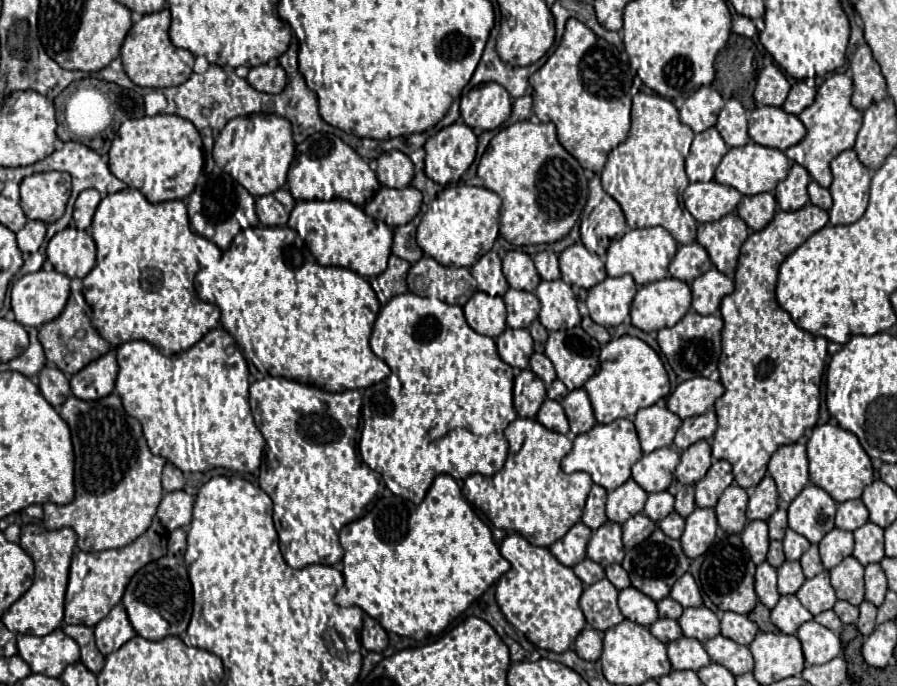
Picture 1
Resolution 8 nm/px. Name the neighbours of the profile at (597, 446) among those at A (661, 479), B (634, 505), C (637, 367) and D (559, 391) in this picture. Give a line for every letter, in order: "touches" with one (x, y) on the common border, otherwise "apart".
A: touches (635, 463)
B: touches (620, 485)
C: touches (614, 420)
D: apart

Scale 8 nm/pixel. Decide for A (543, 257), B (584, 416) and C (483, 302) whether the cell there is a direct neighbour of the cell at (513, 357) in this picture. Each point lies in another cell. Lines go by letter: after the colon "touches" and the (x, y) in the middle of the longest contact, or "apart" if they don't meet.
A: apart
B: apart
C: touches (500, 333)

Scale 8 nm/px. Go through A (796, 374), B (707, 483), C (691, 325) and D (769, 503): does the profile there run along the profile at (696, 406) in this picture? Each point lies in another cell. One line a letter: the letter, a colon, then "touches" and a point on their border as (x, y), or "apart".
A: touches (721, 395)
B: apart
C: touches (694, 377)
D: apart

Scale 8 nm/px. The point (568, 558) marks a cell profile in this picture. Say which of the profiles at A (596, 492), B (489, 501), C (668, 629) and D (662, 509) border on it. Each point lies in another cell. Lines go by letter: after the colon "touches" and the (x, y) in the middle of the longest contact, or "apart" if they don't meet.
A: touches (586, 525)
B: touches (564, 534)
C: apart
D: apart

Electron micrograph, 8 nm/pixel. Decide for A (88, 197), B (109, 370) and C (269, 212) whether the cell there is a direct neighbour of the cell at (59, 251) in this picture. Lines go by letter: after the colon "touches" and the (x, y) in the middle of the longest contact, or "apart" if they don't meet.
A: touches (78, 228)
B: apart
C: apart

